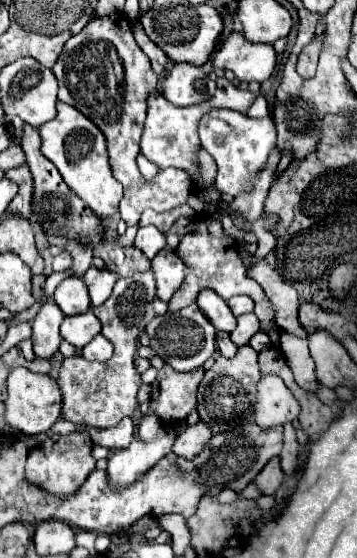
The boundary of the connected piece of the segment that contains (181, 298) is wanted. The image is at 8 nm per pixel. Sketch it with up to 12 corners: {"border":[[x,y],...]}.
{"border":[[212,216],[176,248],[186,268],[168,308],[192,304],[210,288],[224,300],[248,294],[264,324],[274,308],[248,278],[236,240]]}

